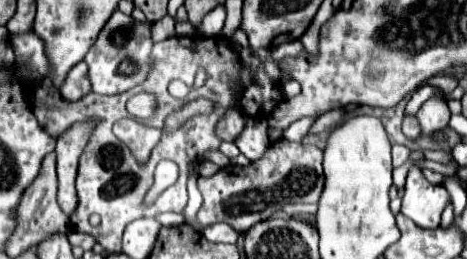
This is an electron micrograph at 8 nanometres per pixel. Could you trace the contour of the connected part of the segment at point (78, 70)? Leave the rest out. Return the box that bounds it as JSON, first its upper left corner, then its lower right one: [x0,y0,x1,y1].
[60,62,92,102]

